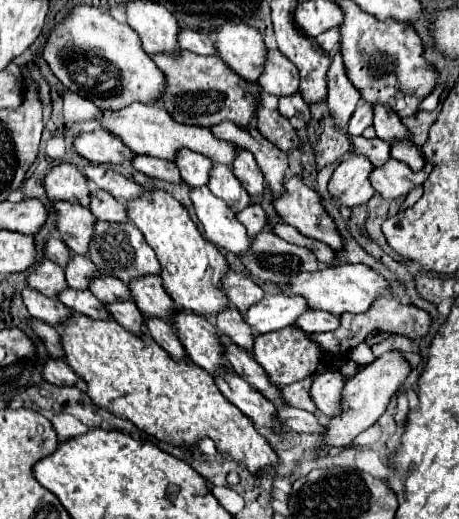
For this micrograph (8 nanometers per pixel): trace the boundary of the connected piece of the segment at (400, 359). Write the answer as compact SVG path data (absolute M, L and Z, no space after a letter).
M387 351L381 357L377 357L373 363L369 363L353 379L349 379L343 389L343 411L341 411L341 415L331 417L331 421L327 425L327 433L323 435L325 441L331 447L341 447L341 449L349 447L351 441L363 429L373 425L385 413L391 397L399 391L399 387L405 383L409 373L411 373L411 363L407 363L407 359L401 351Z

